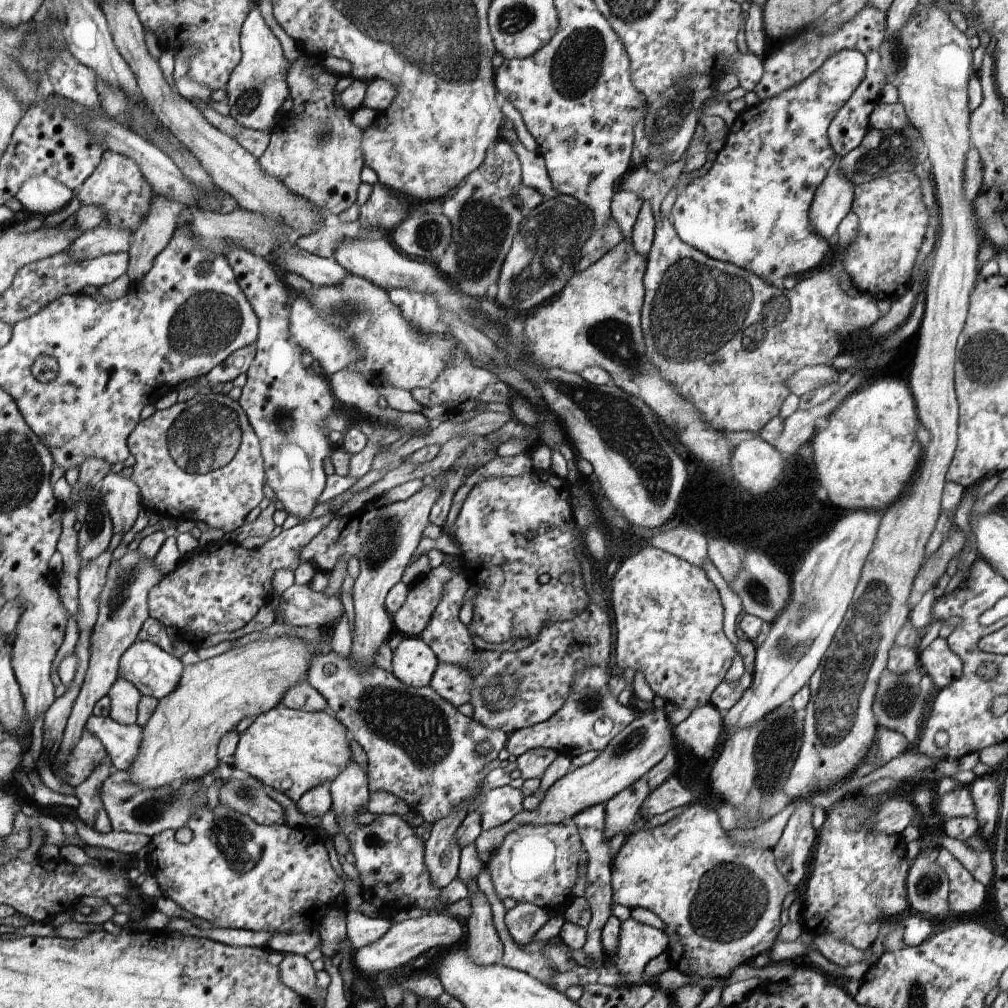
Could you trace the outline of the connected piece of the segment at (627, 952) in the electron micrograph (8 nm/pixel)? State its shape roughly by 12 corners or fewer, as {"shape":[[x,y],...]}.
{"shape":[[621,924],[615,970],[640,985],[645,966],[668,950],[662,929]]}

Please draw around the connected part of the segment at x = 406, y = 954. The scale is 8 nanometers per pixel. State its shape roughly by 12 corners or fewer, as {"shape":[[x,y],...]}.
{"shape":[[442,913],[394,923],[353,950],[355,968],[376,976],[434,946],[461,946],[466,925]]}

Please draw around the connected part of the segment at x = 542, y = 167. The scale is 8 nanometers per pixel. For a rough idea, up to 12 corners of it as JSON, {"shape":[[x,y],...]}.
{"shape":[[520,141],[512,149],[523,185],[545,200],[562,195],[554,188],[542,155]]}

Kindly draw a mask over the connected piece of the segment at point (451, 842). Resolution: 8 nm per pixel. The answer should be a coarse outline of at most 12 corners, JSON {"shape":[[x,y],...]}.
{"shape":[[464,803],[434,822],[424,862],[436,888],[457,878]]}

